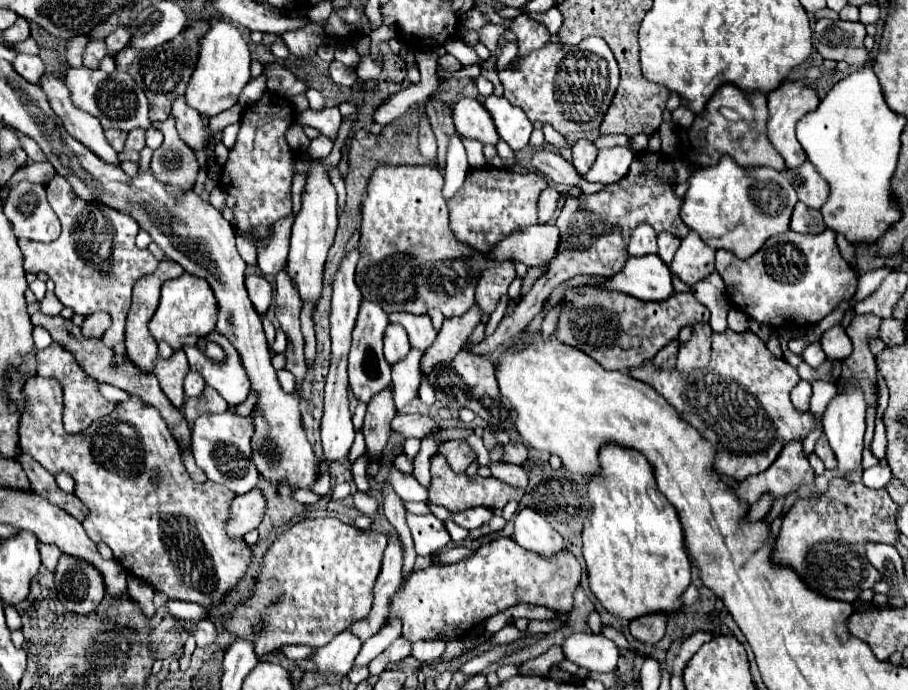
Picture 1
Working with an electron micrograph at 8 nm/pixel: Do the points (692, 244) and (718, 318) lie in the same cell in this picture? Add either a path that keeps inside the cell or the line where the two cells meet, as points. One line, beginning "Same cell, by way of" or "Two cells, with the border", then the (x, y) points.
Two cells, with the border (691, 286), (693, 286), (693, 284), (699, 283), (703, 278), (706, 278), (707, 276), (709, 276), (709, 274), (712, 274), (715, 271)

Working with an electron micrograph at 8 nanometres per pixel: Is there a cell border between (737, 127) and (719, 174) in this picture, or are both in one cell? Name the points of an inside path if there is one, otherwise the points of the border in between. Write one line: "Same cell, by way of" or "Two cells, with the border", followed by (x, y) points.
Two cells, with the border (695, 167), (715, 165), (723, 154), (728, 154), (739, 166), (744, 166), (745, 168), (768, 166), (775, 170), (786, 171)

